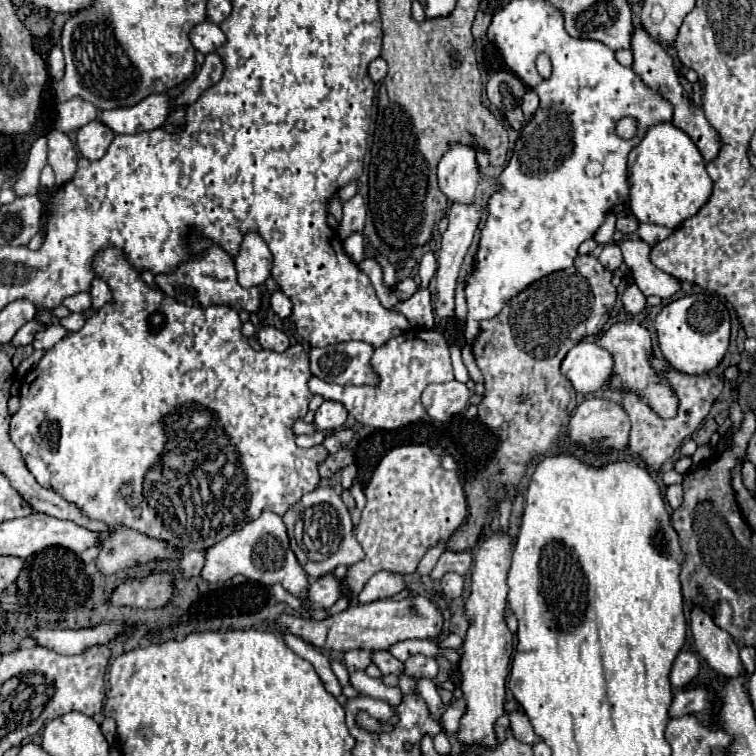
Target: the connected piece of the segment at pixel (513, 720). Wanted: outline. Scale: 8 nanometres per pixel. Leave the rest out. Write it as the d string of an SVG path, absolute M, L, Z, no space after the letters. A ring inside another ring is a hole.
M510 713L510 727L512 727L514 737L518 737L518 741L522 741L522 743L538 743L538 741L542 741L534 733L534 729L532 729L532 725L530 725L530 721L528 721L526 715Z

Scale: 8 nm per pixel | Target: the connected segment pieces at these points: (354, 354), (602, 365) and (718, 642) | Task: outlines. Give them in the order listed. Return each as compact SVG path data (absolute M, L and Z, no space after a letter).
M346 341L328 347L310 349L310 371L318 379L336 385L372 385L380 383L370 365L374 347L364 341Z
M580 341L566 353L562 375L578 393L588 395L600 391L608 383L612 365L614 361L606 349L598 347L594 341Z
M692 605L690 613L690 629L694 635L694 643L698 653L706 659L706 663L722 677L740 675L742 663L738 657L738 647L730 633L720 629L712 615L704 611L702 605Z

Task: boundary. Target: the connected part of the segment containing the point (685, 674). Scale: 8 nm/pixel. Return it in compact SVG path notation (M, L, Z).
M678 653L678 657L674 659L672 671L670 671L670 685L672 687L684 687L692 681L692 677L696 677L698 673L698 659L692 653Z

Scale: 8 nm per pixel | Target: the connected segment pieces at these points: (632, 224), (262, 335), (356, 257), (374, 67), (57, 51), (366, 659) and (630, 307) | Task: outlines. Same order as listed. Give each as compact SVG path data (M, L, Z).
M618 217L616 229L622 231L624 235L632 235L638 229L638 221L634 221L634 217Z
M262 327L258 331L258 341L260 341L260 345L264 349L278 351L278 353L282 353L282 351L286 351L290 347L290 341L288 341L286 333L284 331L278 331L274 327Z
M360 233L354 235L354 245L344 245L346 255L358 265L364 259L364 237Z
M382 57L374 59L374 61L370 63L370 69L368 69L368 73L370 73L370 77L372 77L372 81L374 81L374 83L382 81L382 79L386 77L386 73L388 73L388 65L386 65L386 61L384 61Z
M58 45L50 51L48 71L50 71L52 81L60 81L64 77L64 55L62 55L62 49Z
M354 649L354 651L346 651L344 653L344 665L350 673L354 671L362 671L370 665L370 651L364 649Z
M630 285L624 295L622 295L622 303L624 303L624 309L630 313L630 315L638 315L644 307L646 307L646 297L644 293L638 289L638 285Z

